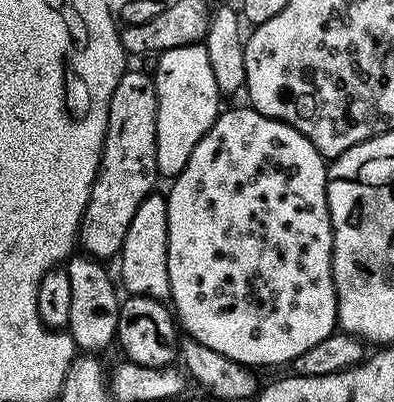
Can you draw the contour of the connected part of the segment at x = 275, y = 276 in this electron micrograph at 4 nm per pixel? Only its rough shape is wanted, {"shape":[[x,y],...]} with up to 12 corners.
{"shape":[[222,111],[167,191],[191,340],[285,364],[338,327],[326,157]]}

